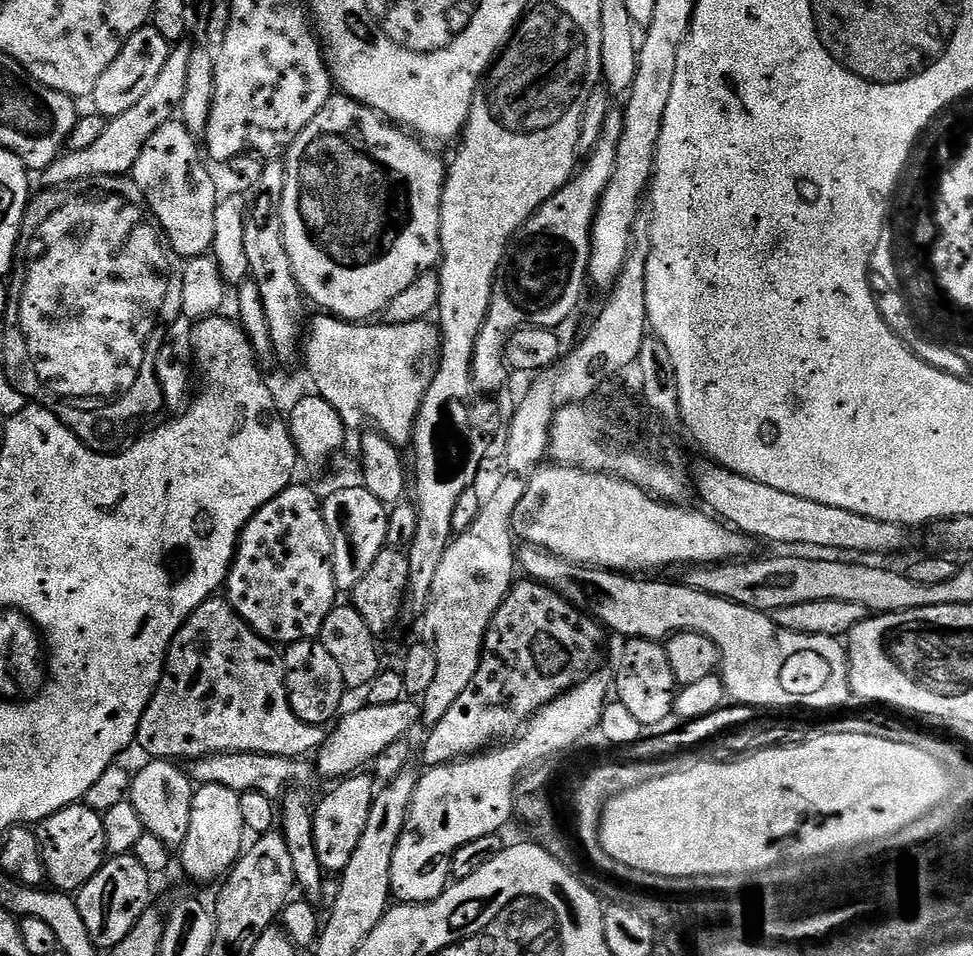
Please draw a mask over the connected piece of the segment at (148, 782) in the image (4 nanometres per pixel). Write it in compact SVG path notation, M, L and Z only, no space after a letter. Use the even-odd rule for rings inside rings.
M159 758L149 759L147 763L140 773L137 771L132 777L132 805L134 810L138 810L138 818L142 818L144 831L155 834L168 848L179 850L190 830L194 781L185 769L184 772L180 769L183 767L179 763Z

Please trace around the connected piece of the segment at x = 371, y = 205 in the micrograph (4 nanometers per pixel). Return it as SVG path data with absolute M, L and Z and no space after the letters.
M333 94L326 102L326 106L322 106L322 110L318 112L314 118L314 122L310 122L310 126L306 126L306 130L302 130L302 134L287 149L286 157L286 175L284 177L284 197L280 200L280 217L282 218L282 230L284 231L284 241L286 242L286 254L290 254L290 266L294 266L294 278L300 284L301 290L304 291L305 297L309 301L312 300L317 304L317 309L323 310L325 313L331 314L341 320L349 322L368 322L373 318L379 317L387 308L388 303L394 298L398 298L398 294L402 294L402 290L406 290L415 280L418 279L423 272L431 272L439 265L442 257L440 254L440 199L444 193L444 178L446 175L445 161L440 161L434 153L431 152L415 135L409 134L405 129L387 121L380 113L368 108L364 104L359 104L357 100L351 100L349 96L343 94Z

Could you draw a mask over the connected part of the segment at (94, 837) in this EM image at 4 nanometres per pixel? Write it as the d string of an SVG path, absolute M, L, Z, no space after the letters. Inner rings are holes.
M82 802L50 814L50 818L40 821L35 833L36 841L40 843L40 857L47 883L62 892L79 892L86 882L90 882L90 878L94 878L94 874L98 874L108 856L103 815L90 810L90 806Z

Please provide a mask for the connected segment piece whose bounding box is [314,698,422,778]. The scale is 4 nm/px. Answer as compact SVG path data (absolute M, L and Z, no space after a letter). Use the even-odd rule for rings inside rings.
M403 698L390 705L368 704L363 707L356 708L353 712L345 711L335 721L336 729L325 735L324 744L314 756L314 768L319 775L321 772L324 776L343 778L359 773L363 764L371 765L376 756L386 750L386 746L390 746L395 740L405 739L409 735L407 732L422 720L421 705L412 698Z

